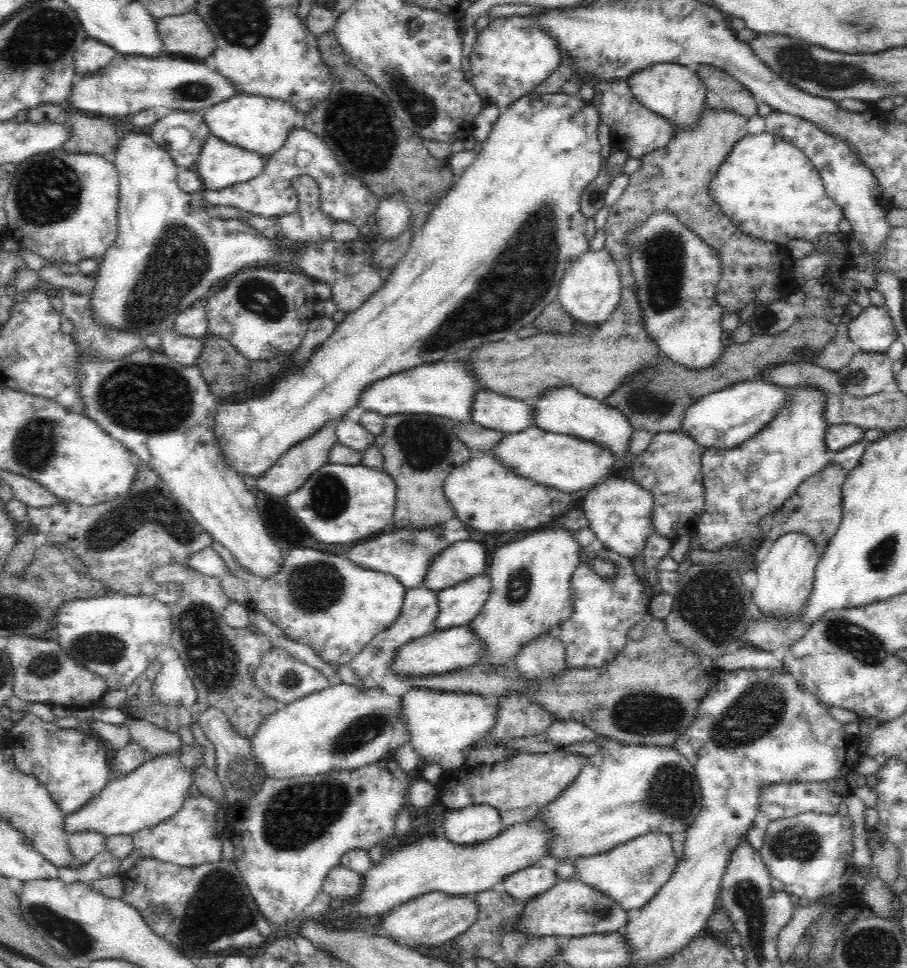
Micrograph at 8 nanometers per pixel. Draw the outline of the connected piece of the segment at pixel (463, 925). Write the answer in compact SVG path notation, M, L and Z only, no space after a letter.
M432 891L392 909L384 922L372 926L369 930L374 935L383 930L384 937L390 937L409 949L418 946L442 946L468 930L476 920L476 912L478 909L475 895L450 897L442 892Z

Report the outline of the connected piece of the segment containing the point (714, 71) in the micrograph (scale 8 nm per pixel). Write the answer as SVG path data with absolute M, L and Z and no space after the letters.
M697 65L694 69L707 89L708 108L734 111L747 119L758 115L758 102L735 78L710 65Z

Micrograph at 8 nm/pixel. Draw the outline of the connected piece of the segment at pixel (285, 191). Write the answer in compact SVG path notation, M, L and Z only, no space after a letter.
M294 128L286 142L272 156L265 159L262 172L246 182L238 182L222 190L202 189L205 206L229 206L263 218L282 218L294 214L299 198L292 186L296 177L308 175L316 180L320 189L320 211L334 222L346 222L360 228L368 228L368 216L376 210L378 202L366 183L352 175L344 174L334 153L318 135L308 129Z

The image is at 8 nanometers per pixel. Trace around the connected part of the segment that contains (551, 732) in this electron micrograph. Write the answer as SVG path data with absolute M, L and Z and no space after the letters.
M556 721L542 736L543 740L552 743L556 748L569 747L574 743L591 742L604 738L604 736L580 722L565 721Z

